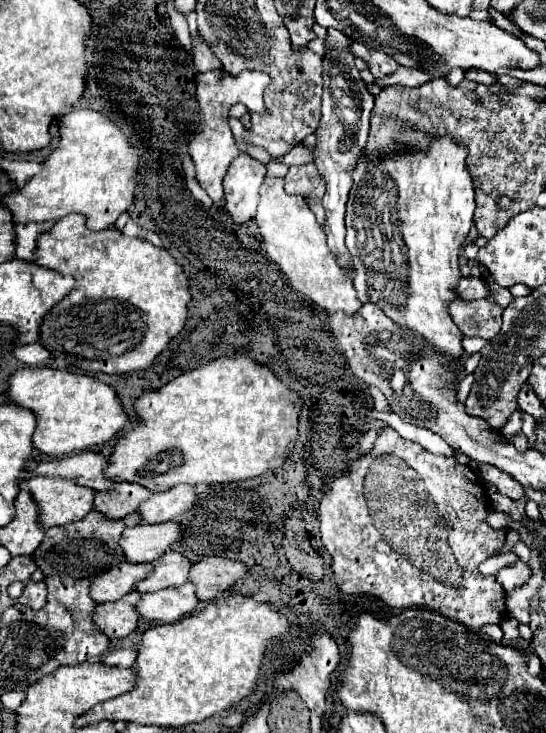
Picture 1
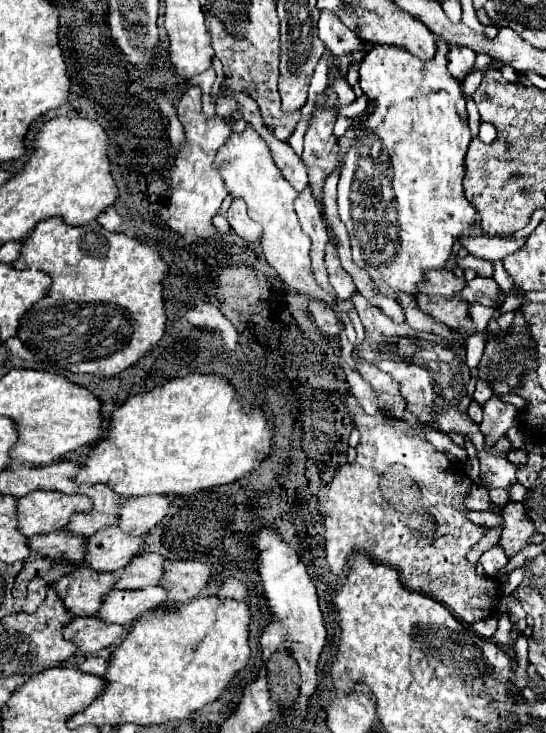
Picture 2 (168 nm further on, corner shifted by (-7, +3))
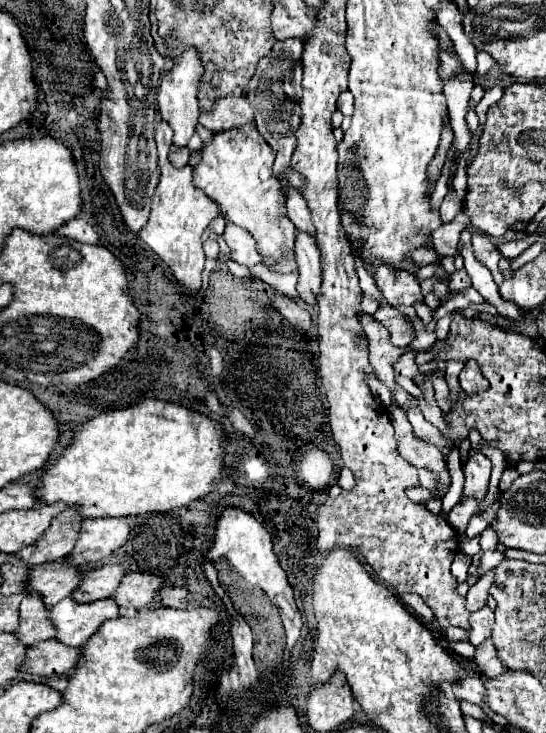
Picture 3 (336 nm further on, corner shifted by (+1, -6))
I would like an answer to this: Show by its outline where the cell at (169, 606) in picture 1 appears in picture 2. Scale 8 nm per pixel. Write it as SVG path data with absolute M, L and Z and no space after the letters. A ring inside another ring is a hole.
M144 587L138 591L110 591L110 595L102 597L102 605L94 613L94 617L106 623L128 625L136 617L156 607L162 607L164 603L166 591L162 587Z

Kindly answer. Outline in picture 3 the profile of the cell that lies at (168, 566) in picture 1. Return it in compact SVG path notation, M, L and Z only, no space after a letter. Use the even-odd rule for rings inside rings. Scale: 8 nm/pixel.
M106 564L94 568L86 572L82 584L72 592L72 598L78 602L96 602L110 598L118 590L124 576L126 568L122 564Z

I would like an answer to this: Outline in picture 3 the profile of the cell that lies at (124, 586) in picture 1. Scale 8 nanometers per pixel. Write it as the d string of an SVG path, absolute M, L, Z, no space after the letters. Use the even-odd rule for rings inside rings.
M30 592L20 604L20 626L16 630L22 644L36 644L56 636L54 622L50 620L50 608L44 604L44 596Z

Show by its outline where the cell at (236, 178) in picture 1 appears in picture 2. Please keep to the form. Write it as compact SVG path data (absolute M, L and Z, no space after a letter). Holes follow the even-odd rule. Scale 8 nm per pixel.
M242 199L232 201L226 217L230 221L232 231L236 235L240 235L244 241L248 241L248 243L260 243L262 241L262 227L248 217L248 209L246 209L246 203Z

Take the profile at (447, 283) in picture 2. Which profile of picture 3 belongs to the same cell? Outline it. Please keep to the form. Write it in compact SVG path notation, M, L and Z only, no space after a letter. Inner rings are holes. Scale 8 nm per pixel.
M378 268L374 280L392 306L414 306L416 302L424 300L420 282L412 272L402 270L398 276L394 276L392 272L386 272L386 268Z

